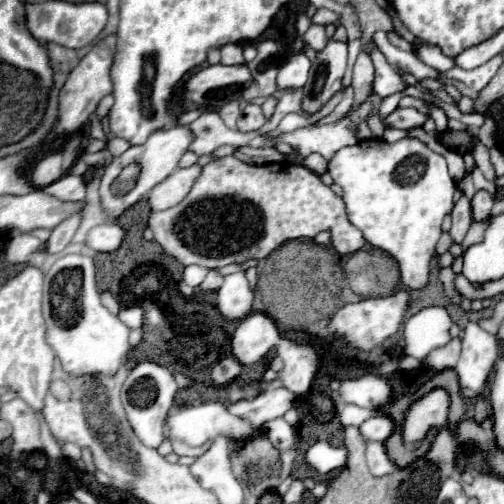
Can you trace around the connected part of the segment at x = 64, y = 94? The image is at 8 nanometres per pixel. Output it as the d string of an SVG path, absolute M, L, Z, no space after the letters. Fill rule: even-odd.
M108 35L100 39L90 53L84 55L84 59L78 63L78 67L70 73L66 85L60 91L60 119L56 125L56 133L76 133L90 117L90 113L96 111L96 105L102 97L106 97L112 91L110 83L110 67L116 47L116 35Z

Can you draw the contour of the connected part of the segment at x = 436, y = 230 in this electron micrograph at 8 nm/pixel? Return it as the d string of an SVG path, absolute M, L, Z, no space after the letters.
M414 137L396 143L366 139L340 149L328 161L328 173L344 191L342 199L350 223L362 231L372 247L390 253L398 261L406 287L422 289L428 283L434 245L442 235L442 219L454 207L456 183L448 175L446 159Z

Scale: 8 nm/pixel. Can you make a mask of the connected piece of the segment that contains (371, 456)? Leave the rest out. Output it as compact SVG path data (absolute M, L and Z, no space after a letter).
M366 441L366 463L368 463L368 469L374 477L382 477L382 475L388 475L388 473L398 469L388 459L388 455L384 451L384 445L378 443L378 441Z

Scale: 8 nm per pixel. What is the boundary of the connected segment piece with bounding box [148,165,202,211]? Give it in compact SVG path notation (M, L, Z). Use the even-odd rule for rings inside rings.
M192 165L188 169L174 171L168 179L158 183L148 195L148 203L150 203L152 211L164 211L164 209L178 205L190 193L190 189L192 189L194 181L200 177L200 173L202 173L202 167Z

